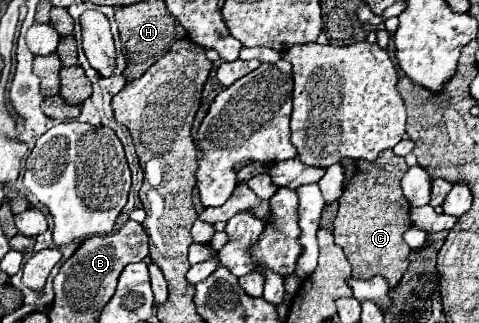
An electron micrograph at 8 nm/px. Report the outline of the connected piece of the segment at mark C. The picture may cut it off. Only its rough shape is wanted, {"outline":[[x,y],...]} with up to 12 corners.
{"outline":[[403,157],[357,161],[335,219],[355,279],[407,269]]}

